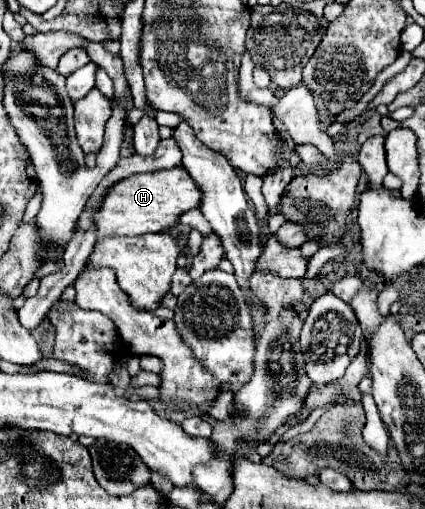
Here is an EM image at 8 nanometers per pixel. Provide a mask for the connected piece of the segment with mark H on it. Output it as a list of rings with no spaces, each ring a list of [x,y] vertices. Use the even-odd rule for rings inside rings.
[[[183,168],[159,170],[151,174],[131,174],[107,190],[99,210],[91,212],[97,226],[97,242],[113,236],[139,236],[161,232],[177,224],[177,218],[199,206],[199,190]]]

